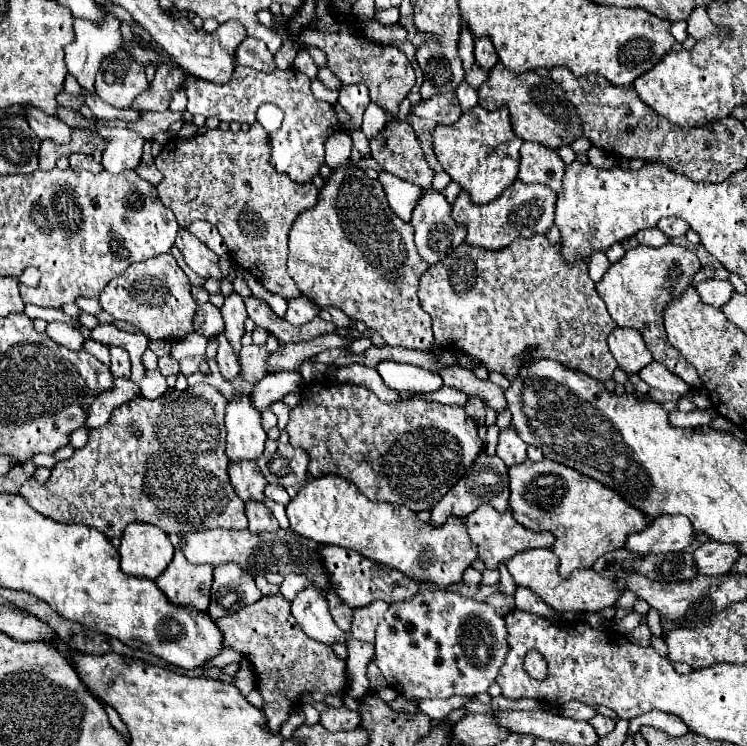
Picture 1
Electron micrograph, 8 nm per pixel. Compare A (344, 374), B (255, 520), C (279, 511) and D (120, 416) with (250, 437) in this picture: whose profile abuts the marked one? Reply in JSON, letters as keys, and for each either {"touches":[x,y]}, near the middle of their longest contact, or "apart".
{"A":"apart","B":"apart","C":"apart","D":{"touches":[225,432]}}

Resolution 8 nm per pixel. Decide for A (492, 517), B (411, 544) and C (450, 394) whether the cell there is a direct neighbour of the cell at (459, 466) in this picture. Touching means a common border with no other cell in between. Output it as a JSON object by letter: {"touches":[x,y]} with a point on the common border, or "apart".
{"A":"apart","B":{"touches":[364,494]},"C":{"touches":[437,402]}}

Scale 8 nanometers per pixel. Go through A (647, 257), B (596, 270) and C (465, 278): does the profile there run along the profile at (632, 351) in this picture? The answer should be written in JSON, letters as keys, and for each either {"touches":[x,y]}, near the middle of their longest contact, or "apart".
{"A":{"touches":[642,337]},"B":"apart","C":{"touches":[609,349]}}

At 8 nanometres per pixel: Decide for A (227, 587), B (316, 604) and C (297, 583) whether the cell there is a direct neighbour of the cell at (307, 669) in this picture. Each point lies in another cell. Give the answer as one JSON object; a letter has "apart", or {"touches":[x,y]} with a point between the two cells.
{"A":{"touches":[239,609]},"B":{"touches":[304,631]},"C":{"touches":[285,597]}}

